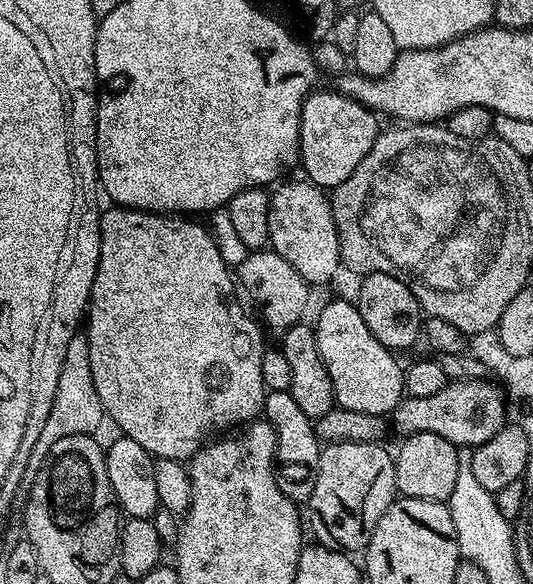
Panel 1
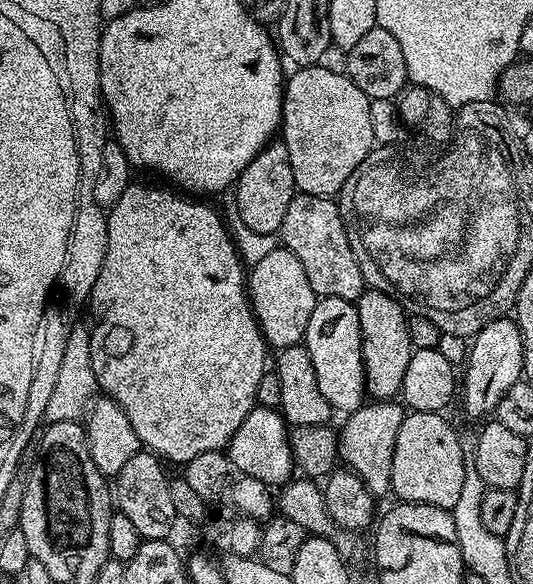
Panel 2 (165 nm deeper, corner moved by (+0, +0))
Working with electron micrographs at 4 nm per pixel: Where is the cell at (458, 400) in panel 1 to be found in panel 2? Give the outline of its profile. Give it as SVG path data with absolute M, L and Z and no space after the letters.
M397 401L368 402L358 411L349 413L343 428L341 426L339 429L340 460L347 469L361 478L376 498L381 498L384 494L386 496L391 491L394 445L405 415L405 407Z

